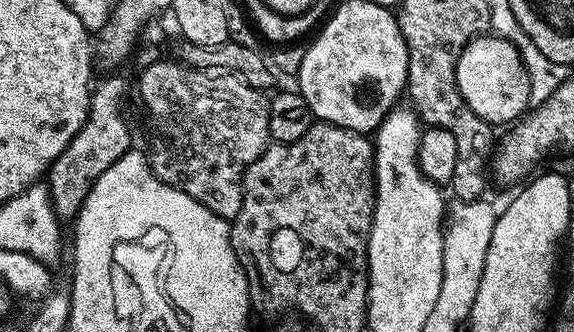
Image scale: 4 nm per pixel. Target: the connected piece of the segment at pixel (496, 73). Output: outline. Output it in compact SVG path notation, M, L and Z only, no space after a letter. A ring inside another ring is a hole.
M484 33L467 43L458 58L455 76L465 103L492 126L516 122L530 106L528 73L519 50L493 33Z

